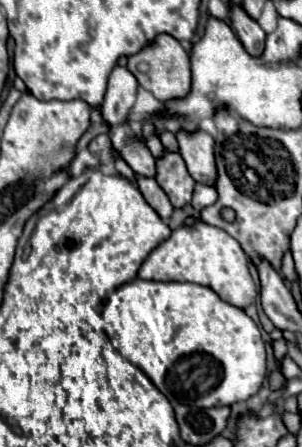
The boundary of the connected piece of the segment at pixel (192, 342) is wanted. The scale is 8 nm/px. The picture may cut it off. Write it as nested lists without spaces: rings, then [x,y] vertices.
[[[135,279],[113,293],[103,309],[103,321],[111,345],[123,359],[139,367],[171,403],[177,401],[193,407],[233,405],[255,395],[265,379],[265,343],[259,327],[243,309],[225,303],[209,287]]]

